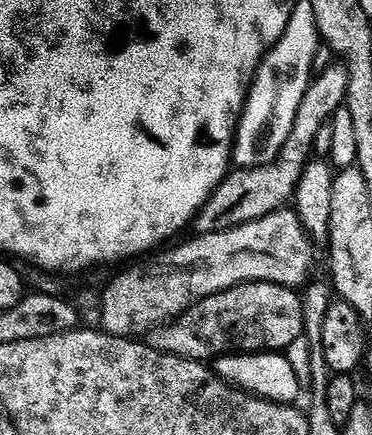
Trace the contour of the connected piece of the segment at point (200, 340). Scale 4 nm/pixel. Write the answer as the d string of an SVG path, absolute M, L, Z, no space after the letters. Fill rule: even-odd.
M255 281L229 288L226 292L216 292L214 296L205 296L190 304L181 313L179 322L156 329L155 344L161 351L175 356L209 362L233 353L284 353L294 342L302 339L303 333L302 297L294 289L281 284Z

